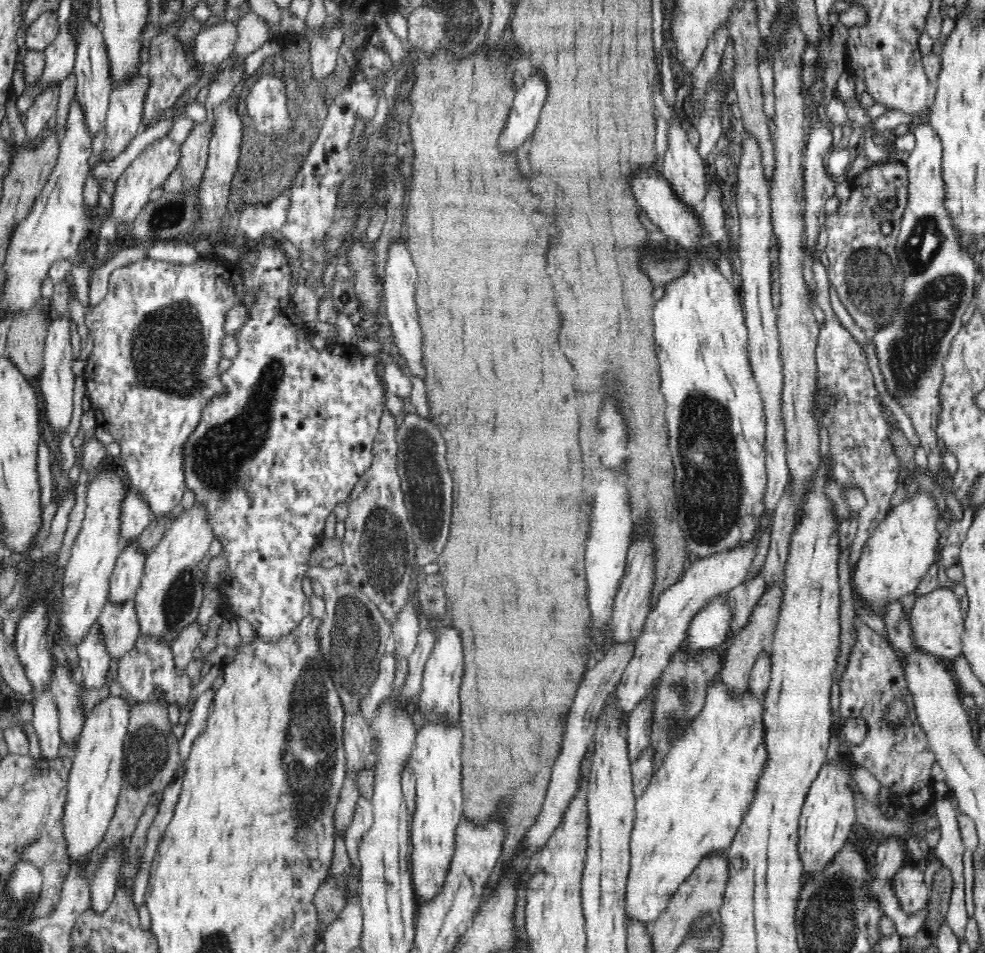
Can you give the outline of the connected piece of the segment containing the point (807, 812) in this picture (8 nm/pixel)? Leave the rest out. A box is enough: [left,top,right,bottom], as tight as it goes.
[798,753,856,875]

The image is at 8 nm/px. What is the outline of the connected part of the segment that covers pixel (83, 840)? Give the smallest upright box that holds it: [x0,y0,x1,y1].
[63,696,131,862]

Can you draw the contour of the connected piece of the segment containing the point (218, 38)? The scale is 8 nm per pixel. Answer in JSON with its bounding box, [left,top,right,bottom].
[193,21,237,65]

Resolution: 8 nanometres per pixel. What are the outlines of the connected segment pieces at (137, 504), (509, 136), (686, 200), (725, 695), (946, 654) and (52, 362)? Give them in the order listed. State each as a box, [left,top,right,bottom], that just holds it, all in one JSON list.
[[120,489,152,548],[500,70,548,152],[662,112,708,211],[625,682,768,926],[910,586,964,660],[39,314,76,441]]

